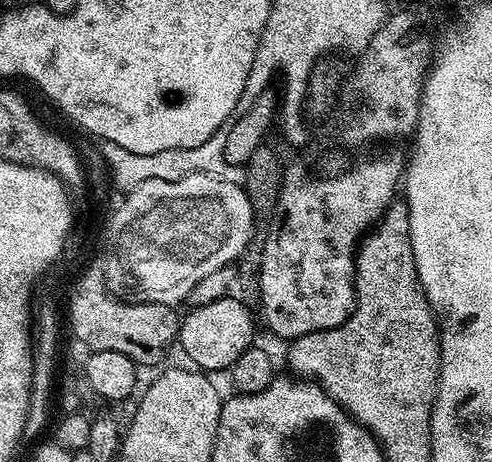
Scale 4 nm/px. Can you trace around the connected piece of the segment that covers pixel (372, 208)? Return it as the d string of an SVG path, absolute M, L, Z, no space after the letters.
M367 158L364 162L359 162L356 166L348 165L342 172L334 176L318 176L319 178L307 179L299 170L288 169L283 175L282 183L279 187L279 199L275 202L275 212L268 223L269 230L262 243L261 249L262 268L259 272L259 283L262 288L261 313L267 318L275 318L275 328L281 332L286 340L294 340L301 335L309 335L315 331L331 330L339 327L348 319L355 308L355 252L363 237L376 222L383 216L383 211L392 205L397 198L397 187L401 182L401 175L405 170L404 159L399 158Z

